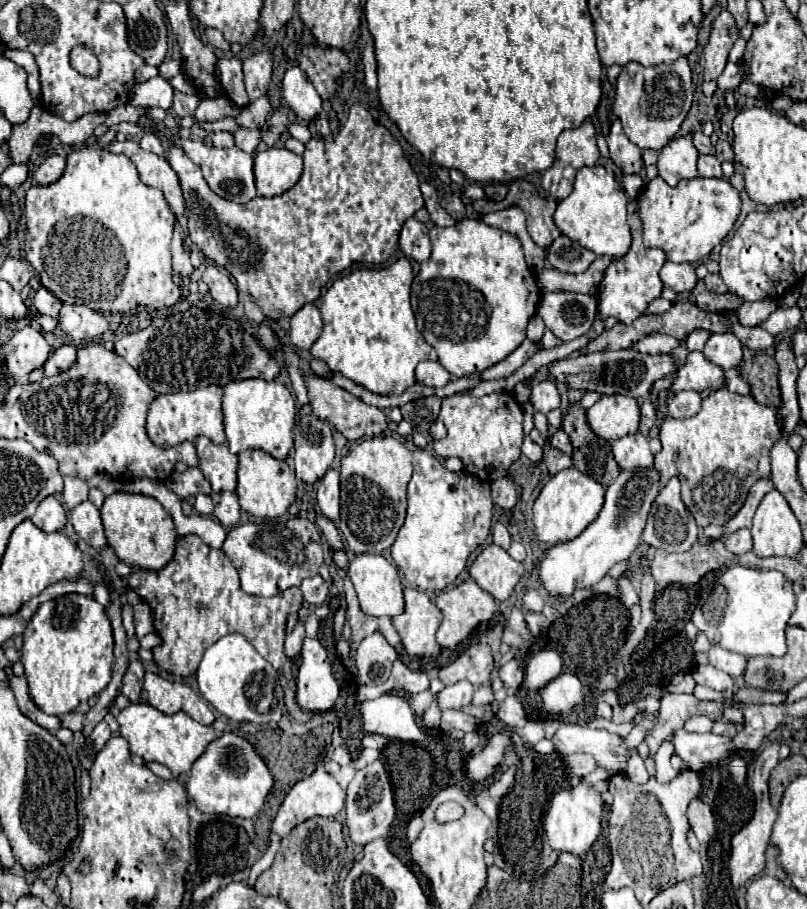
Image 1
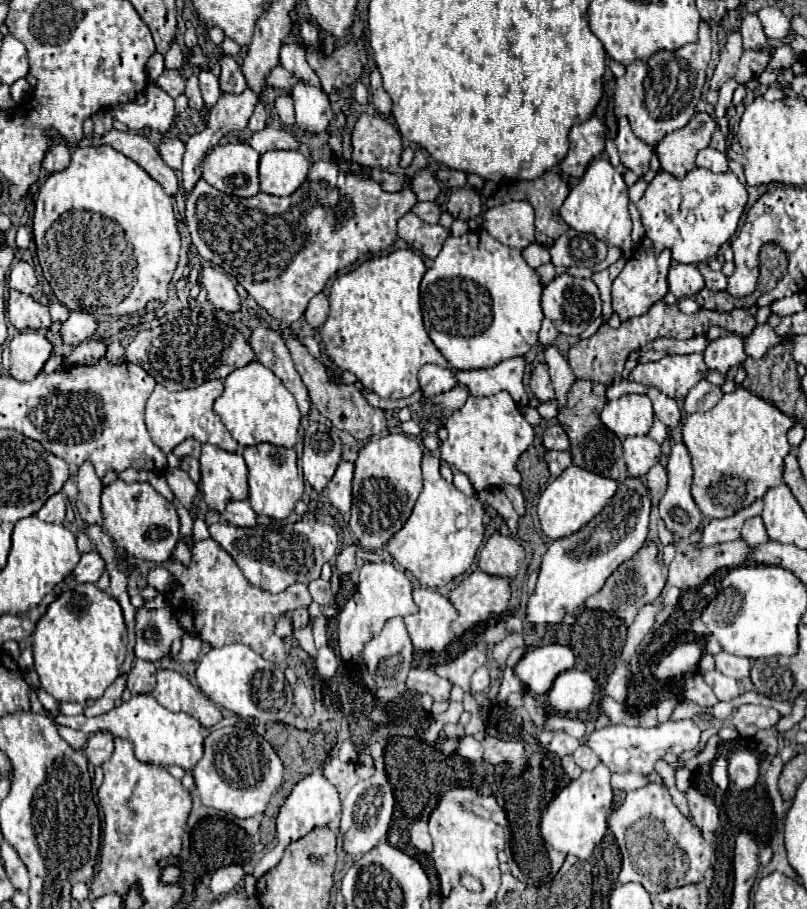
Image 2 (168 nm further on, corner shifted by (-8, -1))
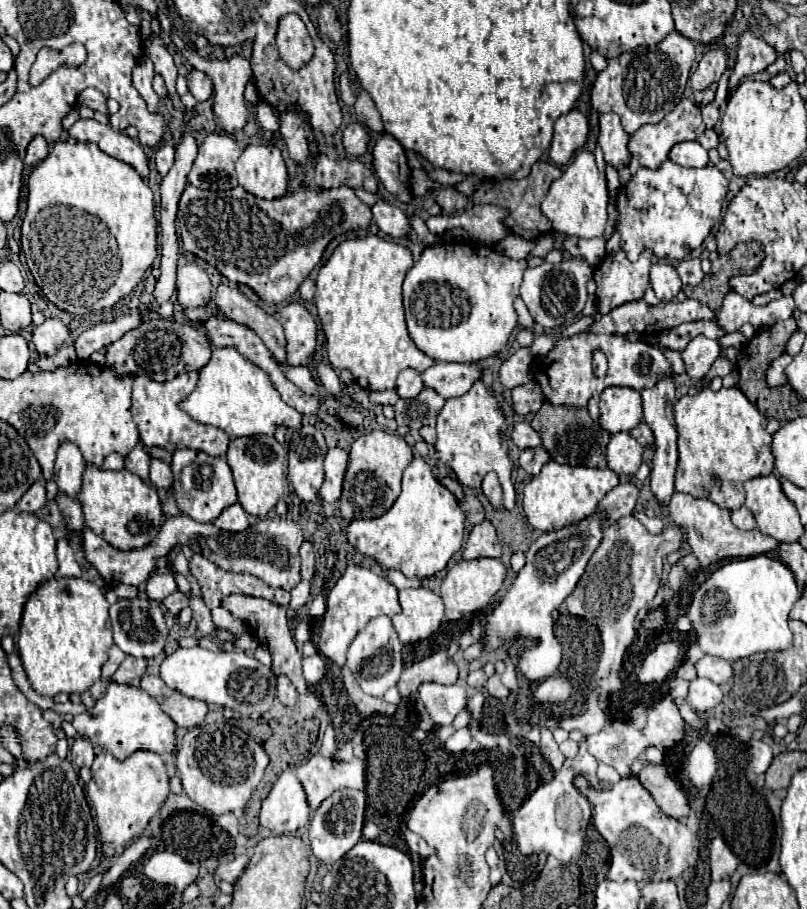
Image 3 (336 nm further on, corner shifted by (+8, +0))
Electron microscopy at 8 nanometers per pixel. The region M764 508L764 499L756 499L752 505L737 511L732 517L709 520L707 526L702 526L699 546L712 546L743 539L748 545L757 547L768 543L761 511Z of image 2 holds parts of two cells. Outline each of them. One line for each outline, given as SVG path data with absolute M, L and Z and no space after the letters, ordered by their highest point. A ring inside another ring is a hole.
M756 499L752 505L737 511L732 517L709 520L707 526L702 526L699 546L712 546L719 543L737 541L741 539L741 529L744 522L752 517L761 516L764 508L764 499Z
M761 516L752 517L752 519L744 522L741 529L741 539L753 548L768 543L769 537Z

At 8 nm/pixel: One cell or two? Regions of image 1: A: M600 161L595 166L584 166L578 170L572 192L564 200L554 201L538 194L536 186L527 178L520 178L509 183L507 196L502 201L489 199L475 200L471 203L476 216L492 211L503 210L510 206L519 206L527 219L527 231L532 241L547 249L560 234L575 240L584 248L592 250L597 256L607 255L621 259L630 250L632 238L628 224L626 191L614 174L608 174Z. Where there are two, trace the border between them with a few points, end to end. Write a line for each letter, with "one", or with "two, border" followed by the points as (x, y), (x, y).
A: two, border (557, 201), (552, 219), (561, 232)

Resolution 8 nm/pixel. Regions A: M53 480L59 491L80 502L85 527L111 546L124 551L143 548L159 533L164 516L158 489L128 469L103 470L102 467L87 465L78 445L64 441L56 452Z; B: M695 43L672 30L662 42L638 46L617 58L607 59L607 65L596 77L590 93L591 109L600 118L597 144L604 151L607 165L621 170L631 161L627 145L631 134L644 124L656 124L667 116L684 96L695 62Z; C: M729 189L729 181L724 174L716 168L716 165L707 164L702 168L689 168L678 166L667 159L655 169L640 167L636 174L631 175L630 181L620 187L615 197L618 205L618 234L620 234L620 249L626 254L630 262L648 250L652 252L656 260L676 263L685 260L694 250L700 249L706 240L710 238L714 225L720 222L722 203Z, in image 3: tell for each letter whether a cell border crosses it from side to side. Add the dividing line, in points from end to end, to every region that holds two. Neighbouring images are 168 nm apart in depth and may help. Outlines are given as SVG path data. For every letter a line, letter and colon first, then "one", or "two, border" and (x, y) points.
A: two, border (87, 465), (81, 475), (81, 485), (76, 495), (77, 497)
B: two, border (597, 114), (611, 110), (620, 118), (621, 126), (629, 135)
C: one

